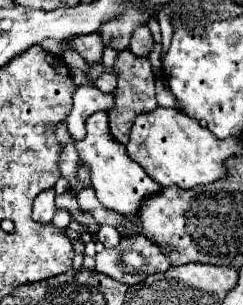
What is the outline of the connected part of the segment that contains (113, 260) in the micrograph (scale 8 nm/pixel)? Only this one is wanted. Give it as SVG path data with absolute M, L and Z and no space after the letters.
M132 235L122 239L116 249L102 251L96 257L96 269L108 273L114 279L124 281L126 285L142 283L148 275L158 271L168 271L170 263L164 259L160 247L146 239L144 235Z

